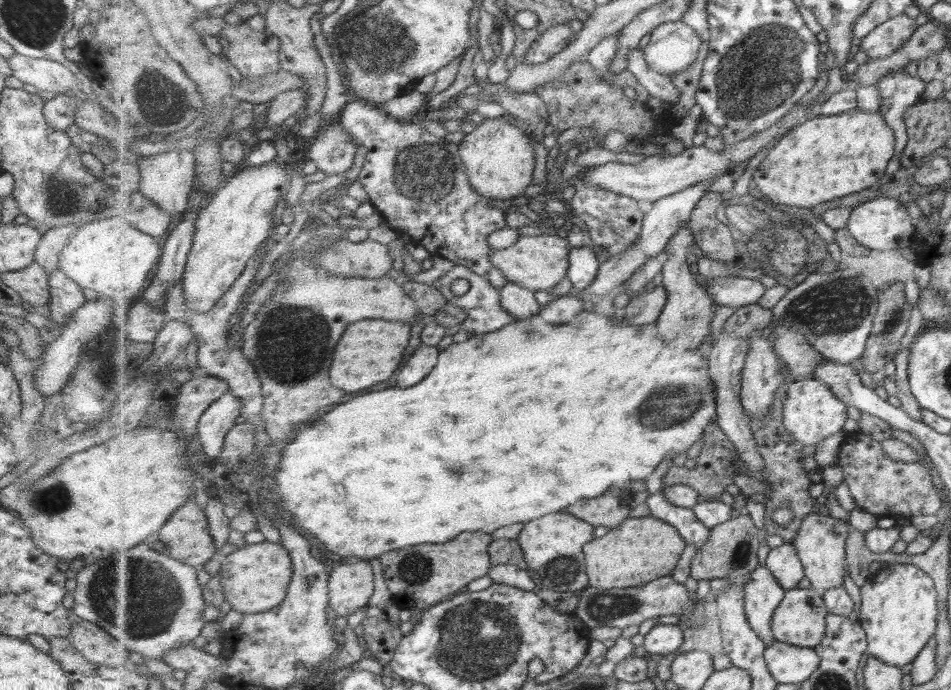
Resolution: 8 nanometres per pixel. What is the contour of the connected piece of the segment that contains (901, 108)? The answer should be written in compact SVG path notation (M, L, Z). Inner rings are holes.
M903 70L890 72L878 83L882 98L879 111L895 131L897 153L901 153L907 146L907 123L904 114L907 108L922 99L925 85L917 76L909 76Z

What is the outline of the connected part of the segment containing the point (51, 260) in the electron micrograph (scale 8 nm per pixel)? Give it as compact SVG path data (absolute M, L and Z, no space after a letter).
M85 222L50 228L41 235L40 241L33 251L32 262L41 266L48 278L57 268L61 249L67 244L67 241L72 237L72 234L75 234L75 228L83 224L85 224Z

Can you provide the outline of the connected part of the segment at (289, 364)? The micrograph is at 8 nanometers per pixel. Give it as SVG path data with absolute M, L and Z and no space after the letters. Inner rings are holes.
M330 234L318 248L312 248L304 256L294 256L296 250L291 250L291 256L277 271L281 275L278 288L244 329L242 354L251 360L261 379L265 397L263 419L267 423L267 432L278 444L291 441L302 426L319 417L323 408L345 402L343 398L347 392L331 384L329 368L335 346L349 324L367 318L381 318L411 325L415 318L422 317L415 300L406 294L394 275L377 279L337 277L318 268L314 258L333 248L337 240L337 236ZM319 314L323 314L323 322L319 320Z

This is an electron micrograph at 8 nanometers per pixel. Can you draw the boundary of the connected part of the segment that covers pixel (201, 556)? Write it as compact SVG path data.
M194 496L174 516L170 517L170 521L160 529L157 537L165 544L171 557L178 559L179 562L199 568L208 560L215 559L218 552L215 539L210 533L210 522L206 512L193 502L193 498Z

